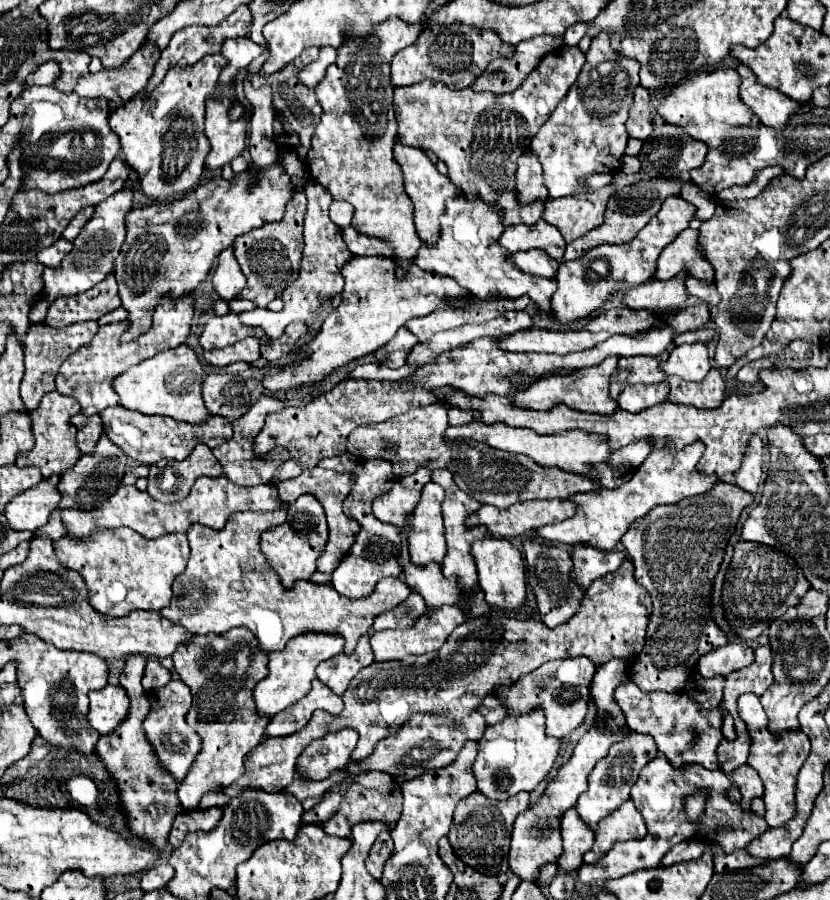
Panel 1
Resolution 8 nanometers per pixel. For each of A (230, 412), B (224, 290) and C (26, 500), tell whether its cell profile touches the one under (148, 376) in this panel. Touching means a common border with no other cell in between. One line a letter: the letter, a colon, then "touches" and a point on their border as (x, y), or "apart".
A: touches (202, 396)
B: apart
C: apart

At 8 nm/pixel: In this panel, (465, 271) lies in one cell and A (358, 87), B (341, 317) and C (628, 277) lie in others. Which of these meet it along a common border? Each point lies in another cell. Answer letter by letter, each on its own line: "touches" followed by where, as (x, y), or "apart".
A: touches (416, 252)
B: touches (444, 275)
C: touches (553, 293)

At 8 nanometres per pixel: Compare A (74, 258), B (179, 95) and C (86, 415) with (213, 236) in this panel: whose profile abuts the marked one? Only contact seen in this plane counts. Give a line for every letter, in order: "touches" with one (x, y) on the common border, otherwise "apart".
A: touches (124, 238)
B: touches (177, 197)
C: touches (152, 317)

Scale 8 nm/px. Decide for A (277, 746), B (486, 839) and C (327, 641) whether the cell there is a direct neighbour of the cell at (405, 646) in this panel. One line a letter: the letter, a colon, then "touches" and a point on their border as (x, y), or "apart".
A: touches (421, 654)
B: apart
C: apart

